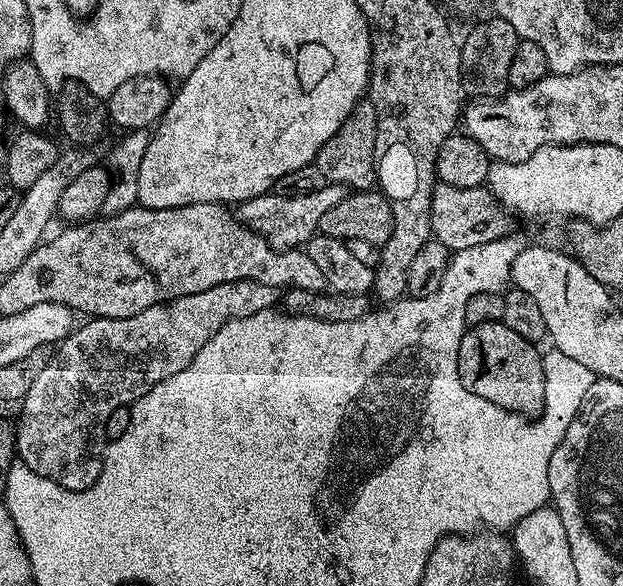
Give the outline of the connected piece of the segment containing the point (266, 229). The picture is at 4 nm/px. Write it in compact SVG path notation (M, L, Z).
M333 183L324 184L310 193L293 193L290 197L271 191L241 202L237 206L236 213L246 228L259 233L273 249L297 249L305 246L314 236L320 218L331 207L336 207L336 203L340 203L340 199L344 199L347 192L345 185Z

